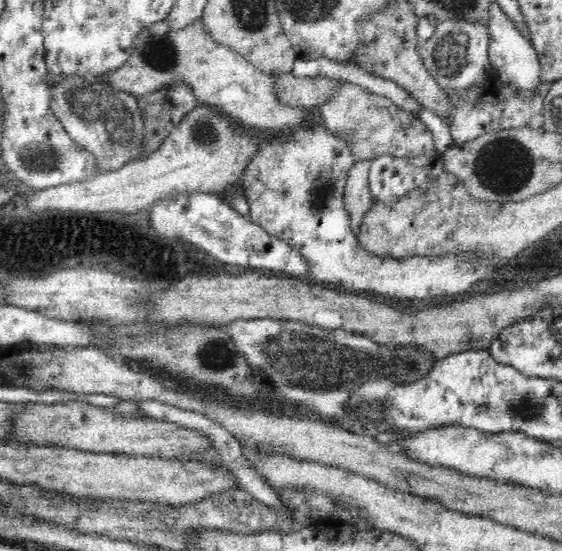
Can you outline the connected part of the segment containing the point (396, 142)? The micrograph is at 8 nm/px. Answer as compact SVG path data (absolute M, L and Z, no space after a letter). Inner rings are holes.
M339 83L339 91L317 107L324 126L339 139L351 143L351 153L356 161L377 157L417 157L436 151L435 140L418 114L404 111L385 96L370 93L357 84Z

